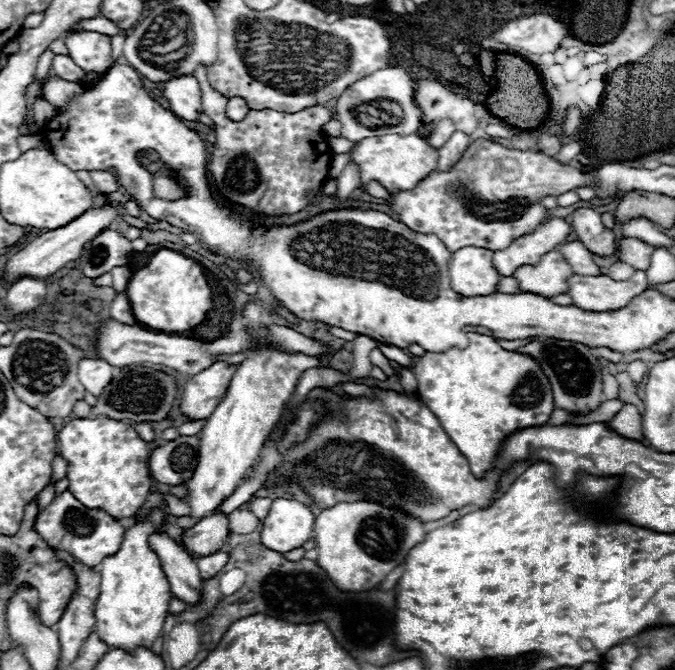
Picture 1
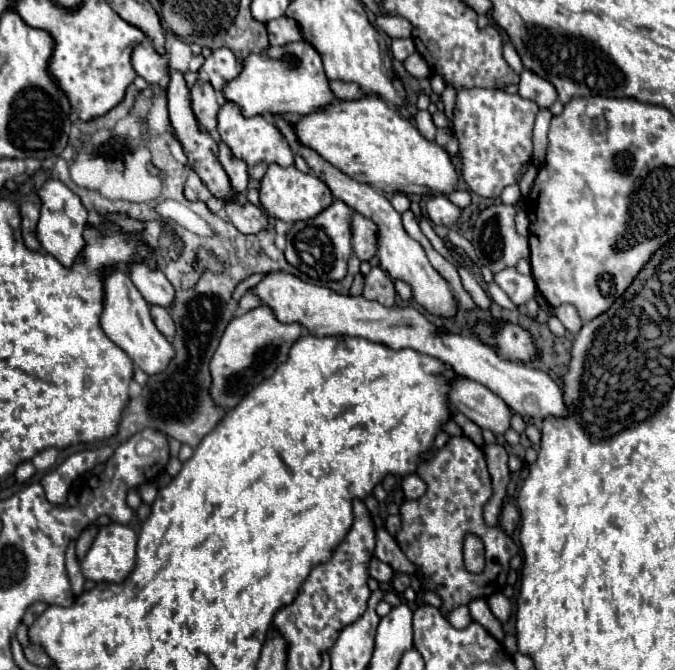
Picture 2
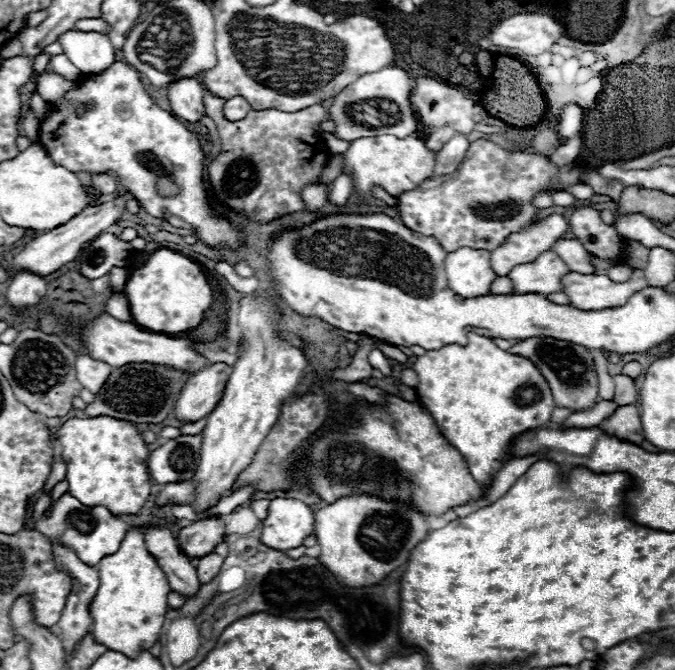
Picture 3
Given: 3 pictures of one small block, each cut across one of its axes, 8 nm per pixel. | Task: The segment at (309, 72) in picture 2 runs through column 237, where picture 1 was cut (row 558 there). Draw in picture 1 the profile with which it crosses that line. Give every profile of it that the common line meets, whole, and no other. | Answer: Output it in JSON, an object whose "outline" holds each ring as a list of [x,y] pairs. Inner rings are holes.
{"outline":[[[66,490],[60,496],[56,496],[42,514],[38,514],[38,518],[34,522],[34,530],[40,532],[40,536],[44,536],[44,540],[52,548],[70,552],[82,564],[92,568],[92,566],[100,564],[106,556],[112,556],[118,552],[120,542],[126,532],[126,526],[100,508],[86,508]]]}

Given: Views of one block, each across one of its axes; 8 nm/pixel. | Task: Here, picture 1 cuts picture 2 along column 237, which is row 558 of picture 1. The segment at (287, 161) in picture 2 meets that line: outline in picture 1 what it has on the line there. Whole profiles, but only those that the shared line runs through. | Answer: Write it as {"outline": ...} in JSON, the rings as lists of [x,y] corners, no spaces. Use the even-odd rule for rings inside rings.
{"outline":[[[154,510],[148,520],[126,530],[120,550],[114,556],[108,556],[100,562],[100,594],[94,604],[94,632],[110,648],[120,648],[132,654],[138,646],[150,648],[162,634],[172,592],[158,556],[148,546],[148,536],[154,530],[160,530],[162,522],[162,510]]]}

